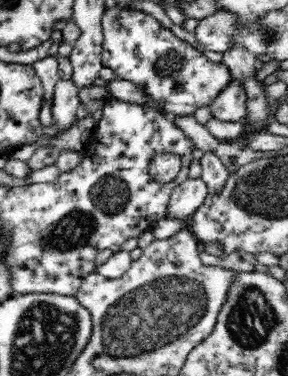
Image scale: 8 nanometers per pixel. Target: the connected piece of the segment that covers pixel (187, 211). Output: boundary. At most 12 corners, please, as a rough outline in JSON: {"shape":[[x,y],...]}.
{"shape":[[201,178],[173,189],[168,217],[188,221],[207,196]]}

